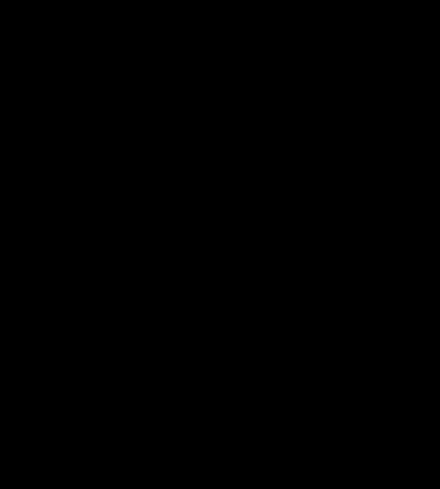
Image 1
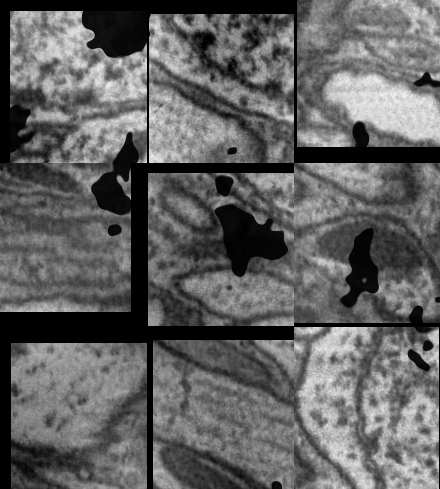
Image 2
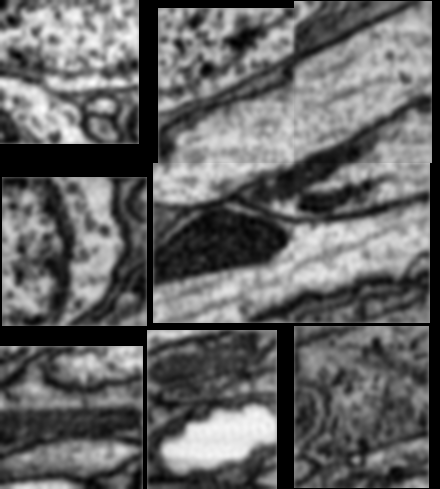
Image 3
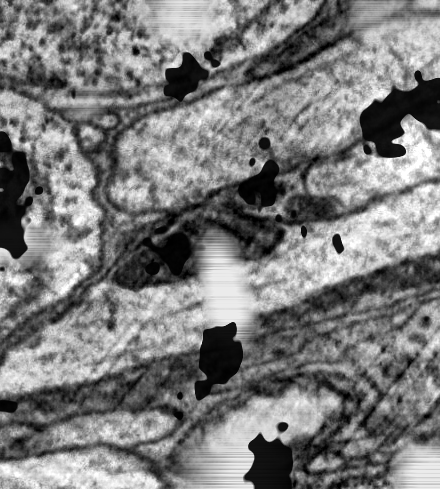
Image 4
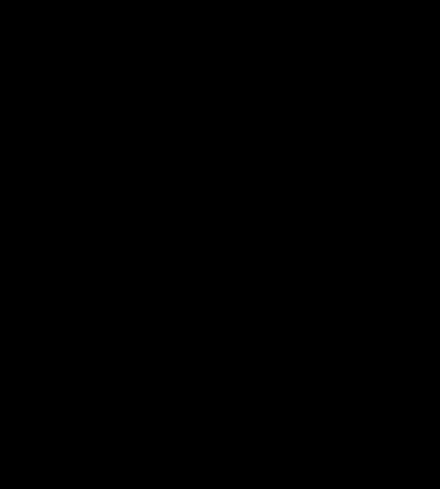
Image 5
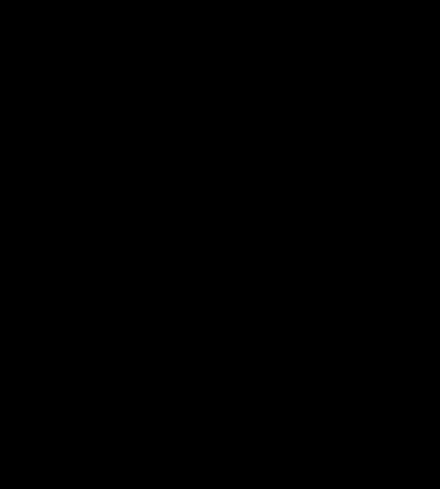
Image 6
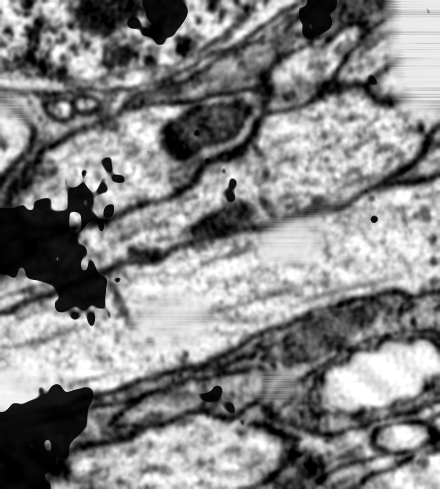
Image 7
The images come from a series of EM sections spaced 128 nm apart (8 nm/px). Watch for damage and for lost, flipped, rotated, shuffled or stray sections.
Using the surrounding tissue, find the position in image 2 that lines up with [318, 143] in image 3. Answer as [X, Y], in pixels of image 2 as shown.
[265, 482]

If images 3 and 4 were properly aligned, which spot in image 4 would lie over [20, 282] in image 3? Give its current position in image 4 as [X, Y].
[19, 268]

